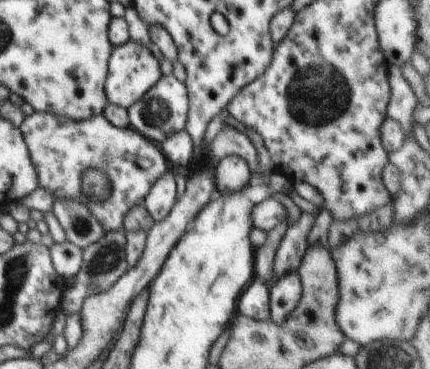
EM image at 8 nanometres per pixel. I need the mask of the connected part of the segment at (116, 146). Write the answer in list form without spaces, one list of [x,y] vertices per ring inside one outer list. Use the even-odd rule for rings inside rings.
[[[34,112],[23,119],[20,129],[37,171],[39,187],[49,190],[55,198],[79,200],[89,208],[89,212],[106,231],[123,229],[125,214],[131,208],[143,205],[143,200],[147,198],[153,184],[170,167],[158,144],[145,138],[133,128],[113,126],[103,115],[82,121],[72,121],[54,114]]]

